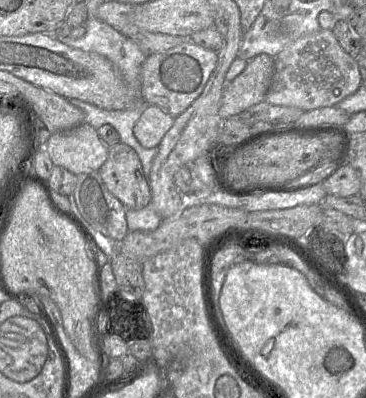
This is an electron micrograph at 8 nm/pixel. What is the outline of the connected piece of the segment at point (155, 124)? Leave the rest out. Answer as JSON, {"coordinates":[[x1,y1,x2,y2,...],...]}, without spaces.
{"coordinates":[[146,105,133,133,138,142,146,149,156,148,164,135,174,124,175,117,154,105]]}

